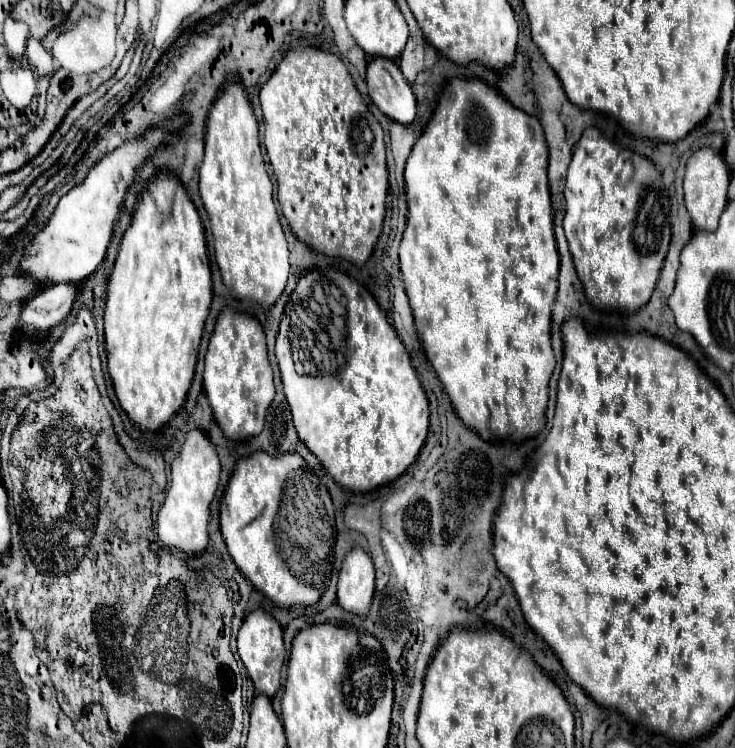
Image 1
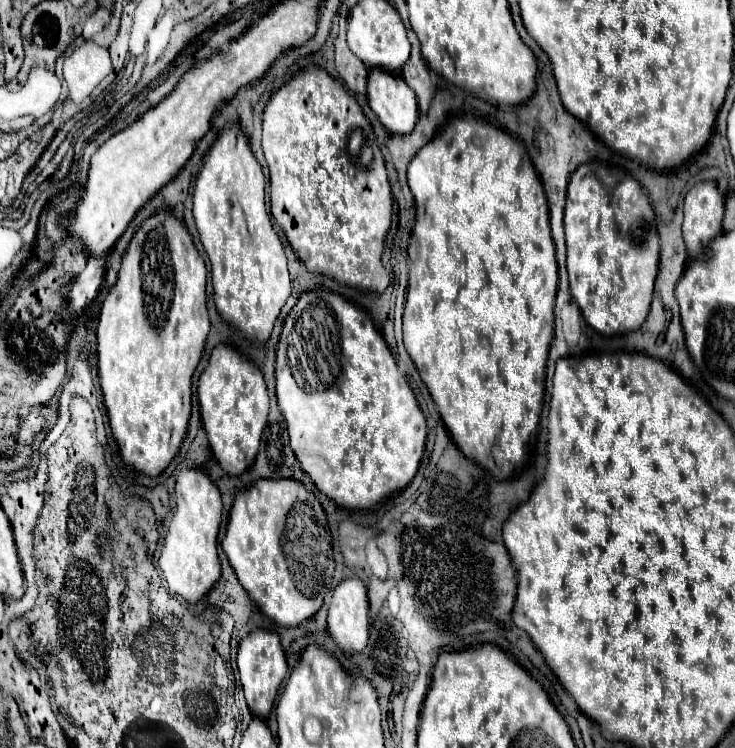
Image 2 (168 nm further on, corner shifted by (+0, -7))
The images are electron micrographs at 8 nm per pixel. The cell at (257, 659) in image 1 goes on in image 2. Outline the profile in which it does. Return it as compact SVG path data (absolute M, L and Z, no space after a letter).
M256 629L256 631L250 631L242 641L240 641L240 647L238 647L238 673L240 673L240 683L242 683L242 689L246 693L246 701L248 701L248 707L254 715L266 719L270 715L270 709L274 705L274 699L276 699L276 693L286 677L286 657L284 657L284 649L280 645L280 637L272 631L266 631L266 629Z

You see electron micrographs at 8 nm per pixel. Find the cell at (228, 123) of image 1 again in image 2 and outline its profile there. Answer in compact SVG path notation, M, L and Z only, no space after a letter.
M238 123L226 125L208 149L194 185L194 219L212 263L214 301L220 315L246 337L264 343L290 295L280 237L266 211L266 179Z

